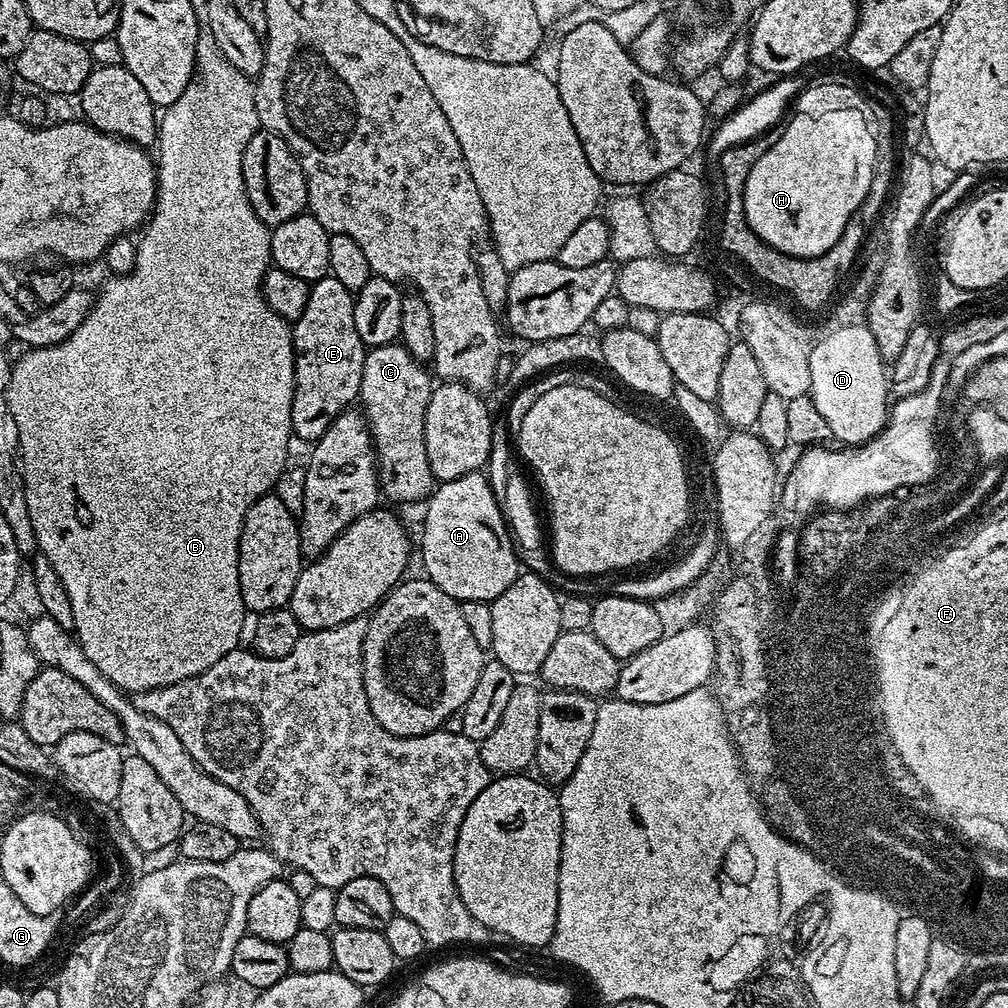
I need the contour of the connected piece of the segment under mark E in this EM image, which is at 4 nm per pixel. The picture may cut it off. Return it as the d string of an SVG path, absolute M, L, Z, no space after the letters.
M329 274L312 284L302 318L291 325L296 385L290 418L292 434L297 441L320 440L334 418L357 403L366 349L354 327L355 305L354 294Z

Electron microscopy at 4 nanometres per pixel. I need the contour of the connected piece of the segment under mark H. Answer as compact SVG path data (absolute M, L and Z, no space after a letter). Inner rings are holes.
M830 114L823 118L817 116L798 118L793 115L786 123L786 134L782 134L782 138L776 140L774 146L770 150L766 150L766 154L762 158L758 158L754 170L750 170L750 178L744 187L744 213L748 219L750 230L754 230L754 234L758 234L758 238L762 242L766 242L774 250L786 253L787 256L797 256L805 260L814 258L820 252L830 250L830 246L834 246L836 237L842 234L846 222L854 219L854 214L859 213L861 209L861 204L867 196L869 180L874 174L875 158L875 142L866 132L864 118L857 118L854 114Z

